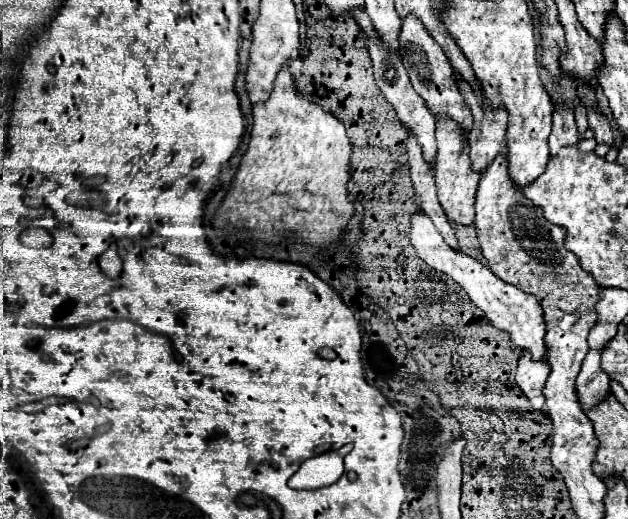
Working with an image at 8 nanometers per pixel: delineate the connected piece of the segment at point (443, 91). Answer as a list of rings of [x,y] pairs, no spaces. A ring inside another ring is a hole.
[[[408,16],[402,20],[402,32],[400,32],[400,56],[402,56],[402,62],[404,66],[408,68],[408,74],[410,74],[410,80],[412,80],[412,86],[414,90],[426,100],[428,108],[436,114],[436,118],[440,116],[450,116],[454,118],[464,130],[470,130],[472,128],[472,110],[470,106],[466,104],[464,96],[460,94],[460,88],[454,80],[454,74],[452,74],[452,66],[448,62],[448,58],[444,56],[444,52],[440,50],[440,46],[436,46],[436,42],[432,40],[432,36],[428,34],[428,30],[424,30],[424,24],[420,22],[420,18],[416,16]]]

